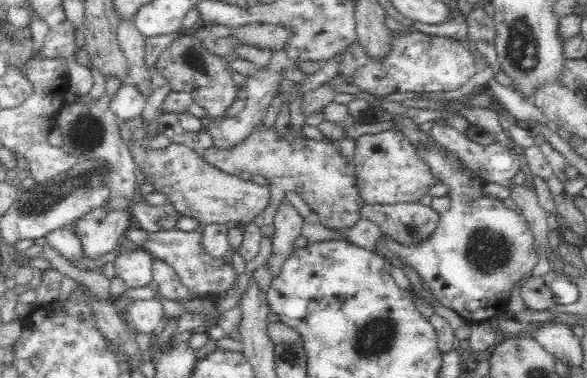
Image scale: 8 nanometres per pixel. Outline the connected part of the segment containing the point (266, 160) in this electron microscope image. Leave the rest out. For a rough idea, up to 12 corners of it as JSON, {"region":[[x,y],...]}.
{"region":[[260,124],[202,157],[270,182],[253,220],[273,224],[296,192],[328,228],[361,217],[354,164],[332,141]]}

